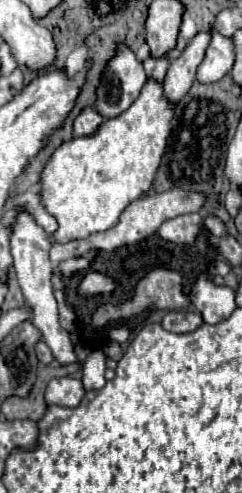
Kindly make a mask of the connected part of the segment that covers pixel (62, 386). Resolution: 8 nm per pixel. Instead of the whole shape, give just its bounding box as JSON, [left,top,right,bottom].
[45,376,83,408]

